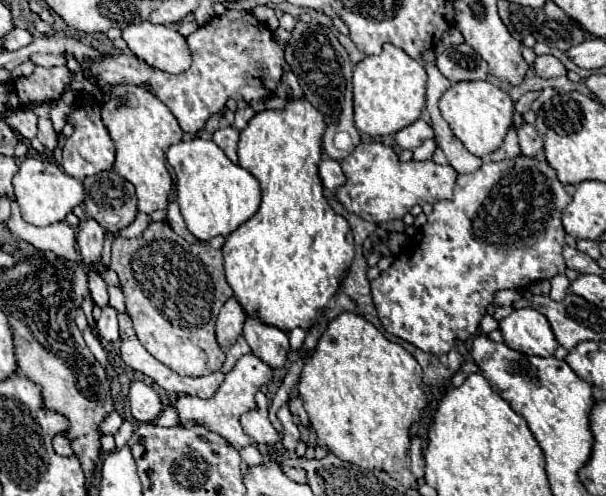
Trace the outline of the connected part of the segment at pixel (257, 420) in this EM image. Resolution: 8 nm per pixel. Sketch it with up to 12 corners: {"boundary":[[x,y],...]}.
{"boundary":[[256,394],[258,410],[240,416],[242,430],[264,444],[280,442],[268,420],[266,396]]}

